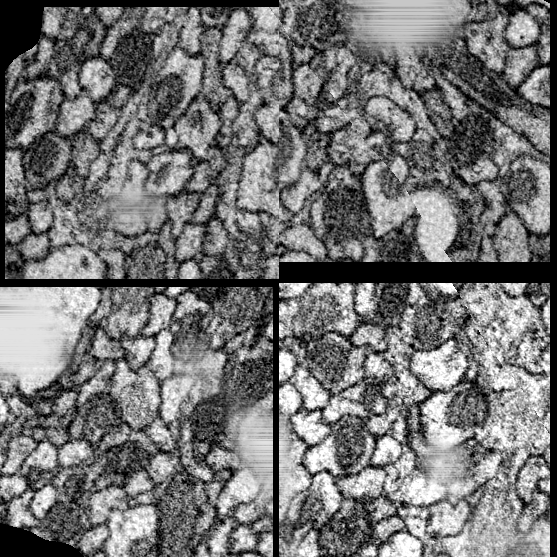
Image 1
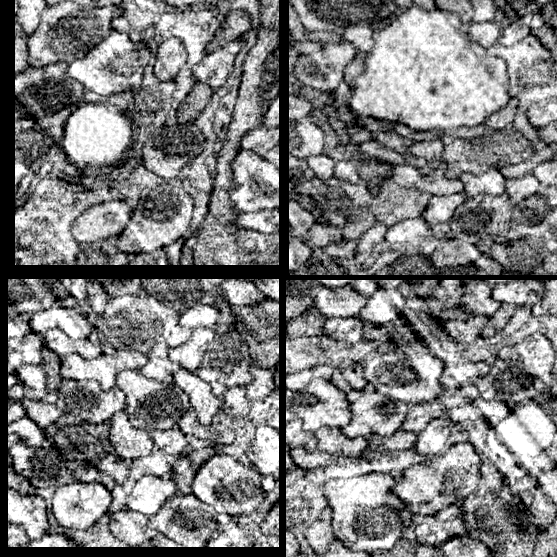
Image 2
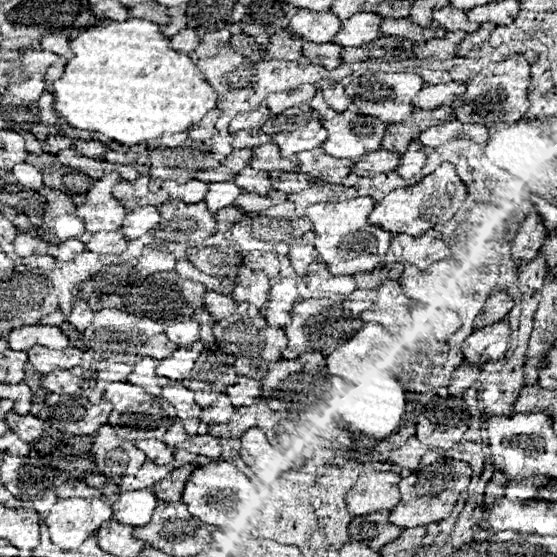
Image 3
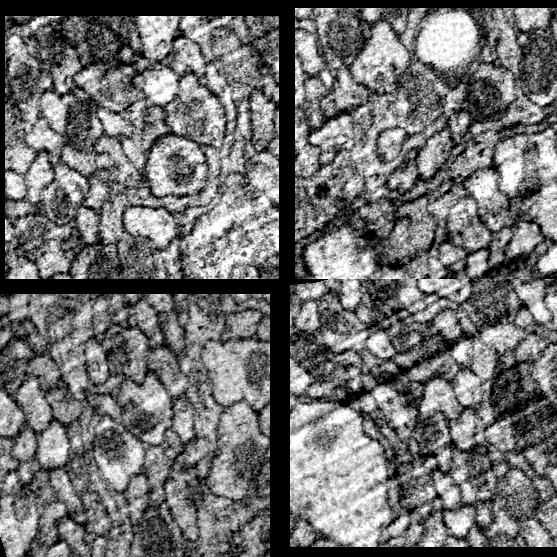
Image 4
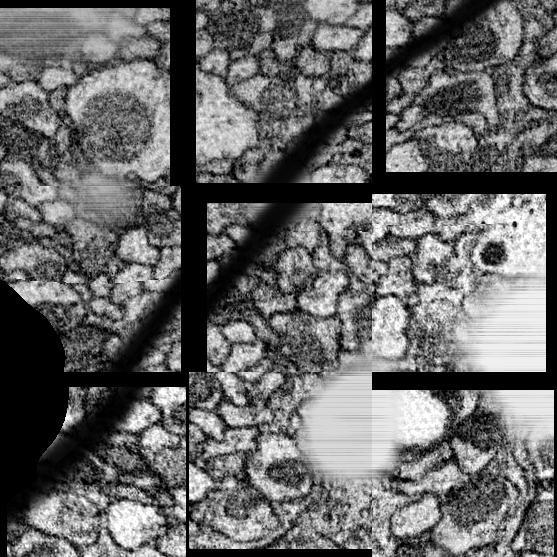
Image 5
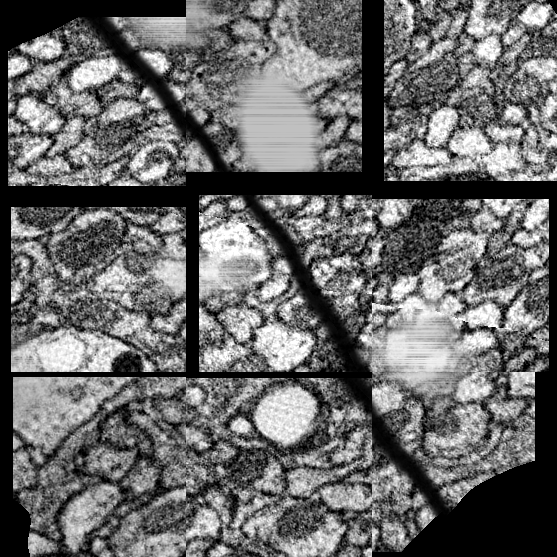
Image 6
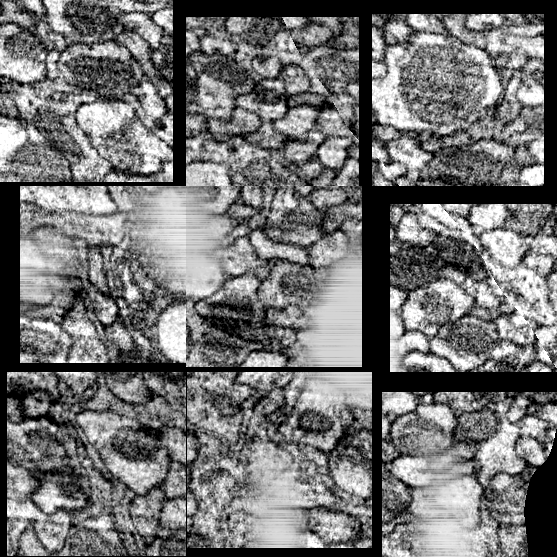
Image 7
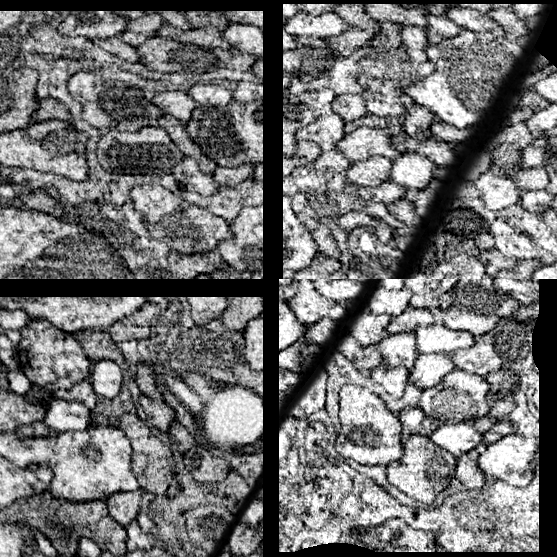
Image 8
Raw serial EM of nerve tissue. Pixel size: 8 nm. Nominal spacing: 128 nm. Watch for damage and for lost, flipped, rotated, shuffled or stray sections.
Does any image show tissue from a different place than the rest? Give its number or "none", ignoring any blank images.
none

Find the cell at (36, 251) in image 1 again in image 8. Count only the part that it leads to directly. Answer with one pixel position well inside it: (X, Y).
(438, 26)

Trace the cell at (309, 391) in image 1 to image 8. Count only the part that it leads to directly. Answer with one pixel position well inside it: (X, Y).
(381, 302)

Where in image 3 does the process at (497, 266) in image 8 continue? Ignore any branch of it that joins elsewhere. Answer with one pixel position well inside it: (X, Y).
(82, 317)

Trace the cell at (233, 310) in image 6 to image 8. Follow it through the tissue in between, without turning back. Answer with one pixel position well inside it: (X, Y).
(242, 307)

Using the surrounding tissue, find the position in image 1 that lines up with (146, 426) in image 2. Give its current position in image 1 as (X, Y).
(357, 473)

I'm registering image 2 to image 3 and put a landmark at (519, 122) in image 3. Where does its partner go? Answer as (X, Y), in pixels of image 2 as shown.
(527, 405)

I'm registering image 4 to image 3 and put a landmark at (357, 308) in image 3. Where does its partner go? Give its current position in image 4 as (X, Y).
(340, 82)

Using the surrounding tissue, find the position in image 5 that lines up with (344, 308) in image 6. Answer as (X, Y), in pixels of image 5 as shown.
(276, 336)

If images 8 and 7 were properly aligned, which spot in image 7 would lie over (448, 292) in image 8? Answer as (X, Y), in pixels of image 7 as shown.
(455, 327)

